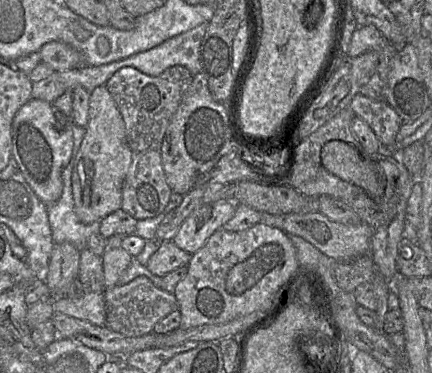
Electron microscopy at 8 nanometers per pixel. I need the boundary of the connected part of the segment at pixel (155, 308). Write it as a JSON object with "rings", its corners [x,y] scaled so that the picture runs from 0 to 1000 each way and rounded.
{"rings":[[[322,740],[289,764],[243,775],[245,869],[255,885],[294,903],[324,903],[354,890],[361,866],[412,831],[403,786],[361,769],[347,748]]]}

